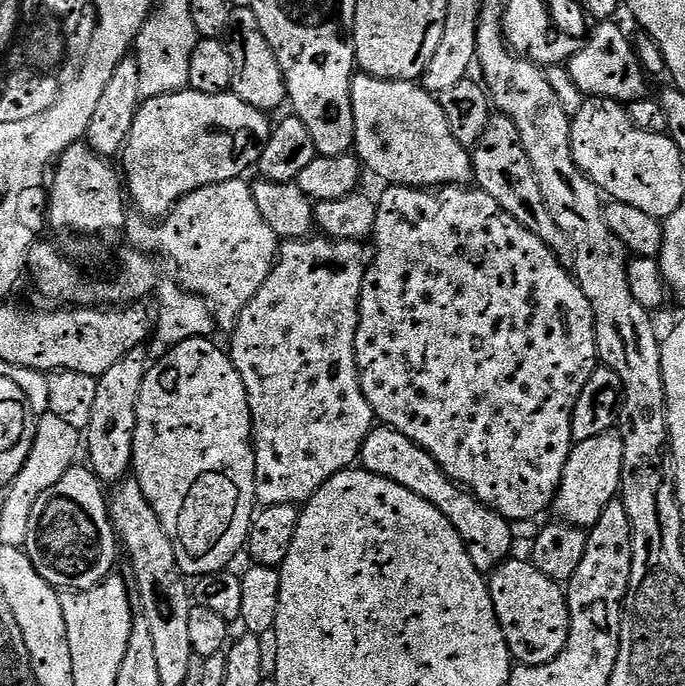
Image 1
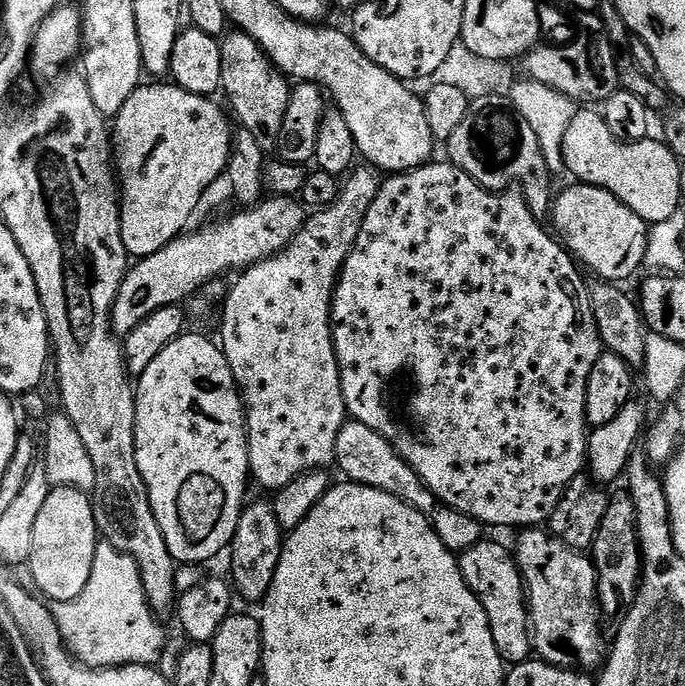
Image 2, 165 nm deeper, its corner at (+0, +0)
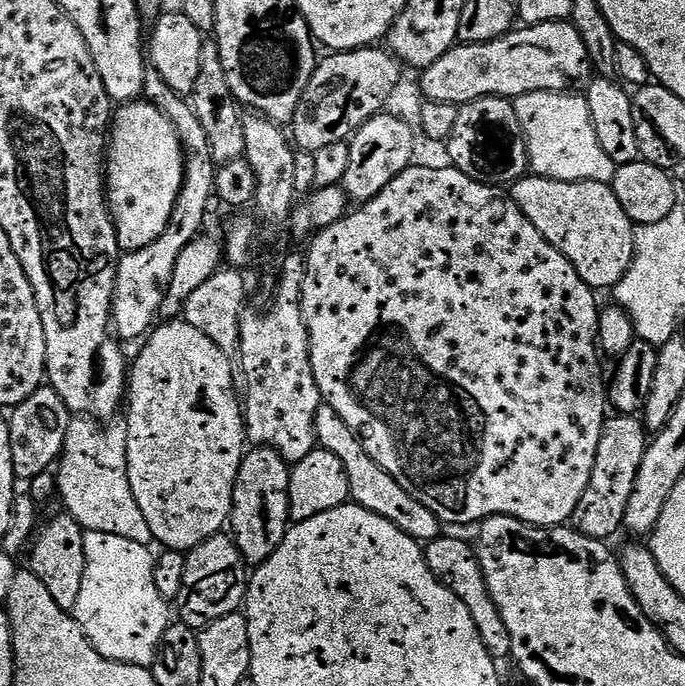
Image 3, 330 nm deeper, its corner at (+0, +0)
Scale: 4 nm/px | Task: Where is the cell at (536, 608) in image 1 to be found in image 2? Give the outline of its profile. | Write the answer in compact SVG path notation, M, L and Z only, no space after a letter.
M491 538L479 540L470 550L459 553L462 578L466 578L466 586L482 602L486 610L486 618L490 622L490 634L494 634L494 646L498 646L498 654L503 658L505 665L520 664L533 655L532 629L528 623L528 599L524 591L524 579L520 568L516 565L515 555L508 552L500 544L495 544Z

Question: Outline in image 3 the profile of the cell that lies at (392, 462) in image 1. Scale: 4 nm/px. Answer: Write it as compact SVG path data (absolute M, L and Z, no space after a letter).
M321 403L316 415L316 442L342 462L346 478L350 478L351 503L370 510L370 514L378 514L378 518L386 518L386 522L394 522L398 530L410 534L410 538L420 541L421 545L427 546L442 535L442 521L438 514L434 514L434 510L426 510L426 506L422 506L418 498L406 494L406 490L398 486L395 478L386 474L386 470L382 470L382 466L378 466L378 462L374 462L374 458L366 454L354 430L350 430L350 426L346 426L346 422L342 422L338 413L326 403Z

